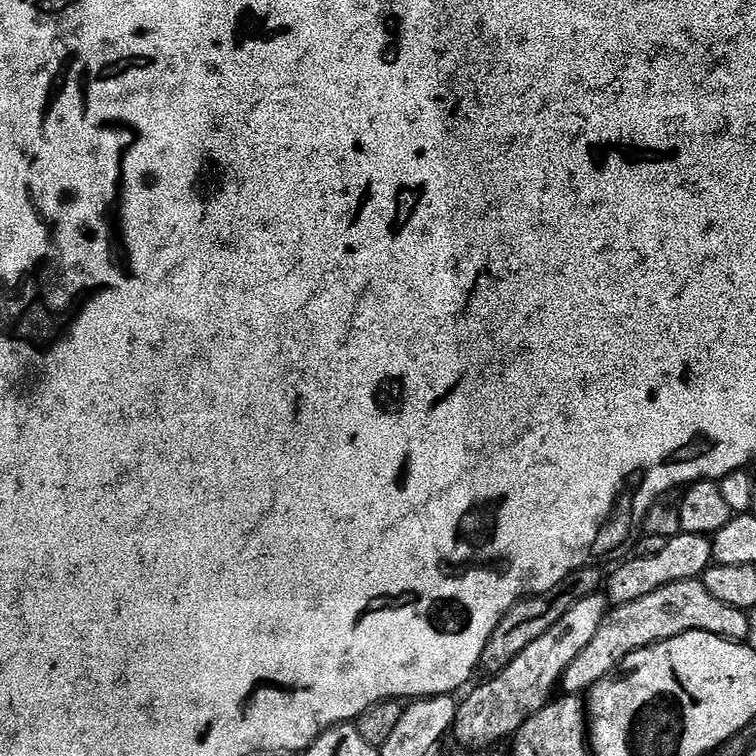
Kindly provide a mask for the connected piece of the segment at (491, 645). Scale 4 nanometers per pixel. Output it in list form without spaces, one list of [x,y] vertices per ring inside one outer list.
[[[595,566],[580,568],[549,592],[543,592],[540,596],[529,596],[517,602],[500,619],[494,634],[490,634],[490,638],[482,650],[480,668],[488,671],[488,674],[506,670],[506,666],[510,666],[510,662],[514,662],[514,658],[518,658],[518,654],[522,654],[522,650],[526,650],[526,646],[530,646],[530,642],[542,638],[542,634],[546,634],[546,630],[550,630],[550,626],[554,626],[554,622],[558,622],[558,618],[562,618],[562,614],[566,614],[566,610],[570,610],[570,606],[578,606],[578,602],[582,602],[582,598],[601,591],[605,580],[605,573],[600,573]]]

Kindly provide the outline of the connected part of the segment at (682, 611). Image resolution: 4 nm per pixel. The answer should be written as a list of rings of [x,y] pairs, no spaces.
[[[700,578],[662,586],[654,590],[654,594],[646,594],[646,598],[638,598],[638,602],[615,605],[602,626],[598,626],[598,634],[590,641],[590,646],[570,662],[570,670],[566,670],[562,681],[563,691],[568,694],[587,693],[602,678],[616,671],[630,654],[687,632],[705,632],[718,638],[744,642],[750,634],[750,615],[714,598]]]

